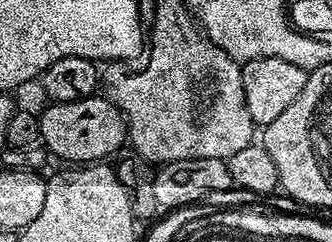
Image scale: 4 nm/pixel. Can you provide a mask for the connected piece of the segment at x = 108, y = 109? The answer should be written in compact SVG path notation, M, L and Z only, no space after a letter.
M95 94L80 102L51 103L46 107L50 108L40 112L38 134L41 143L51 157L59 156L62 160L70 160L66 162L102 162L110 158L106 156L112 155L122 143L124 145L127 143L126 118L122 115L122 111L105 95Z

